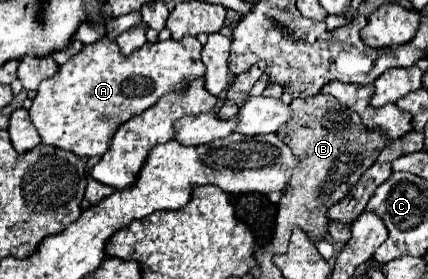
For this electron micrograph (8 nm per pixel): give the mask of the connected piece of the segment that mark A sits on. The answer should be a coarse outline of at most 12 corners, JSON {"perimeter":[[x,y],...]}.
{"perimeter":[[107,36],[39,84],[43,144],[103,156],[123,122],[203,78],[195,36]]}

